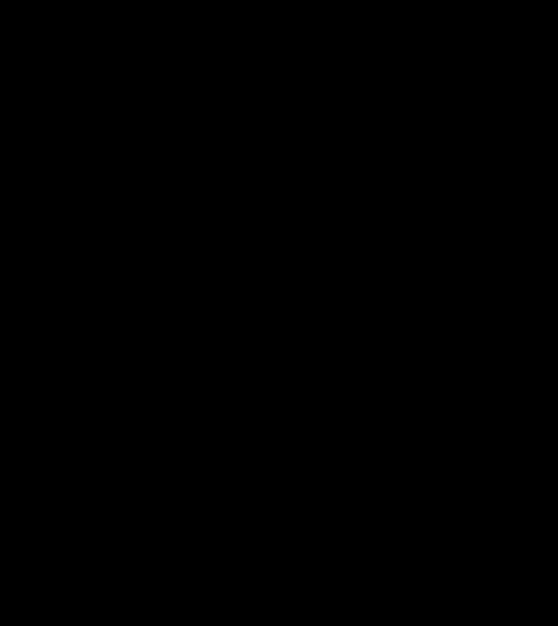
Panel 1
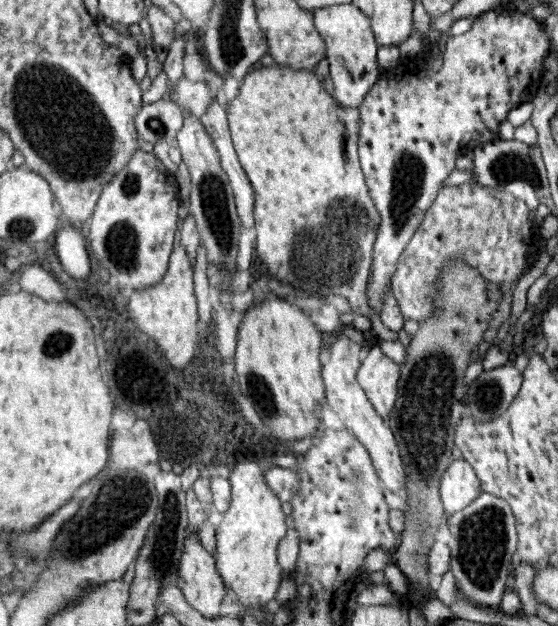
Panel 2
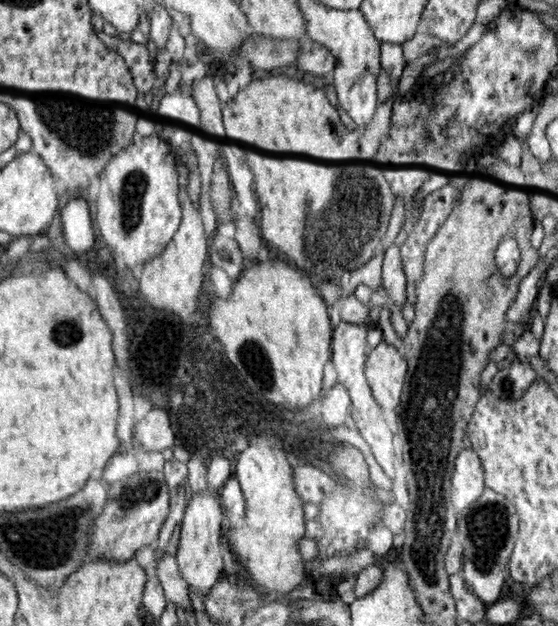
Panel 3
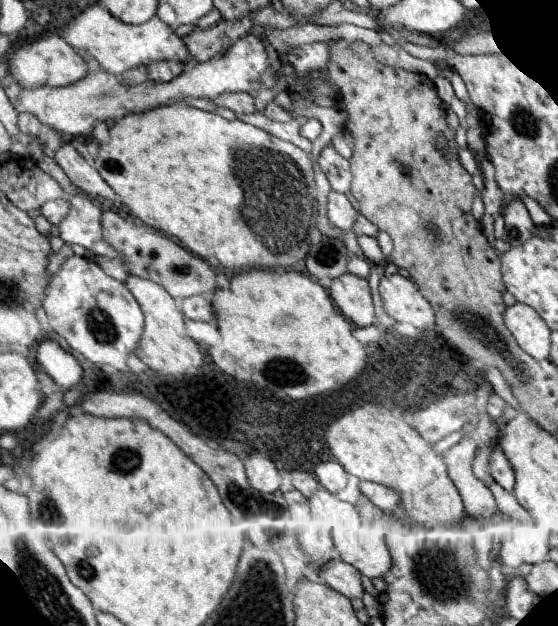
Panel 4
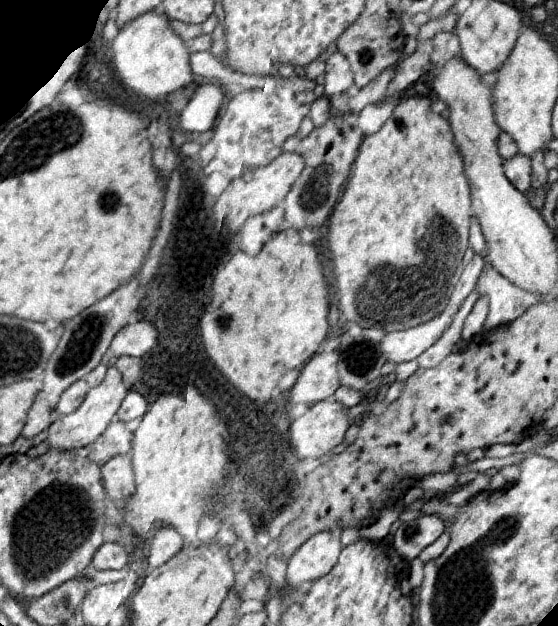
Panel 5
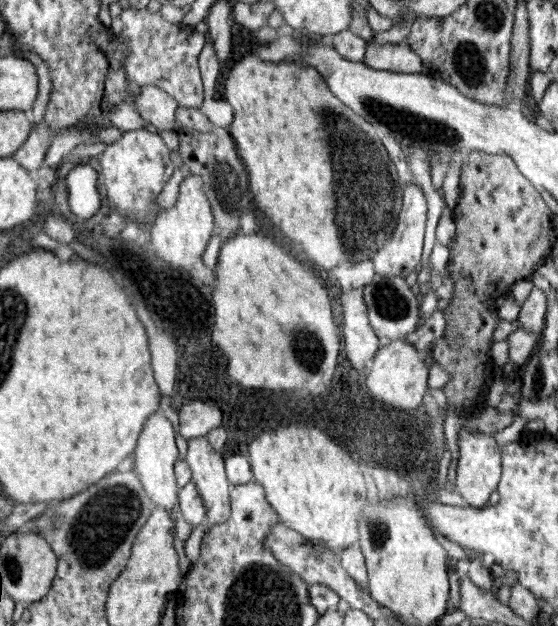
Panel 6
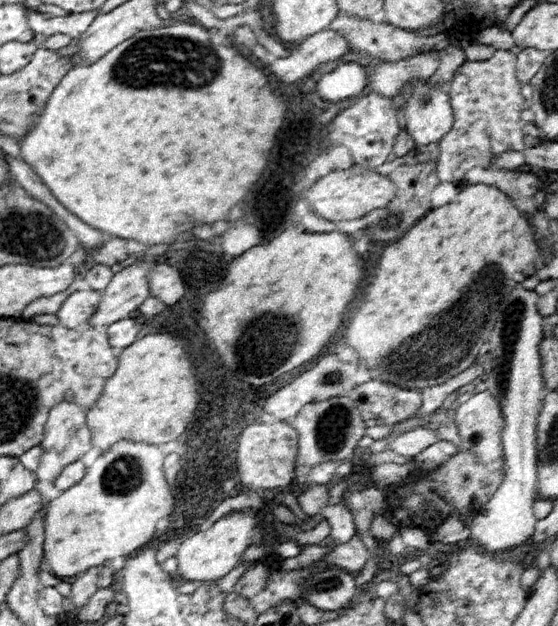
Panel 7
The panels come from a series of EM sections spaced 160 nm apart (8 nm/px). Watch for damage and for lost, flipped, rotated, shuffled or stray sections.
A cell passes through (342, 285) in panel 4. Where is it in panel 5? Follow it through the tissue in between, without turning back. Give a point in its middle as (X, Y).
(319, 382)

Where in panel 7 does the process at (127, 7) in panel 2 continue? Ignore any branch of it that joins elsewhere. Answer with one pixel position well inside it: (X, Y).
(548, 27)

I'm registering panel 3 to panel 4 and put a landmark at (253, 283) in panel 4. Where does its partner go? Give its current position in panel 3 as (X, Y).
(282, 263)

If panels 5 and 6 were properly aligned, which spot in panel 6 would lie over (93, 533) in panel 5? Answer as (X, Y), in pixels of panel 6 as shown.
(287, 594)

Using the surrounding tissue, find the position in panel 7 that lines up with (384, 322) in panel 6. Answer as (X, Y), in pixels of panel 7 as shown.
(307, 414)

